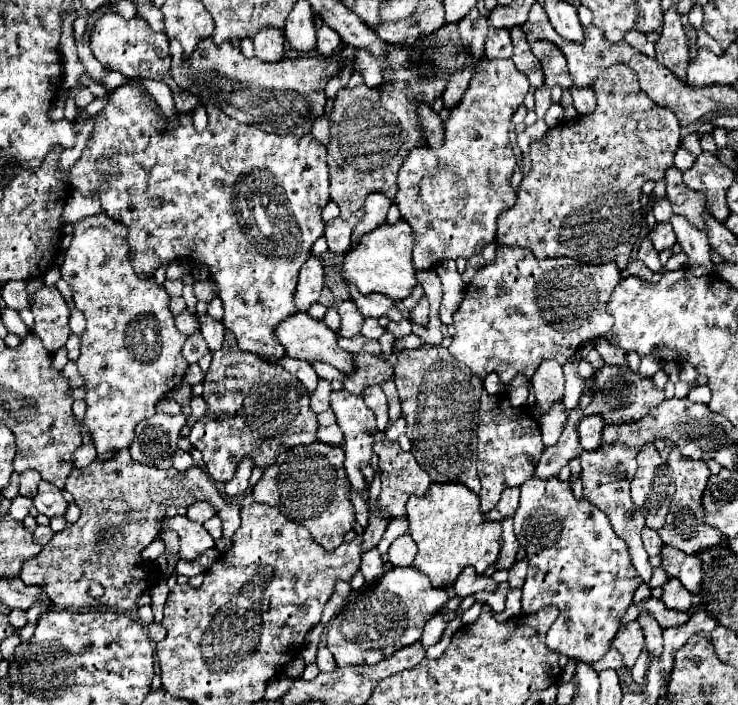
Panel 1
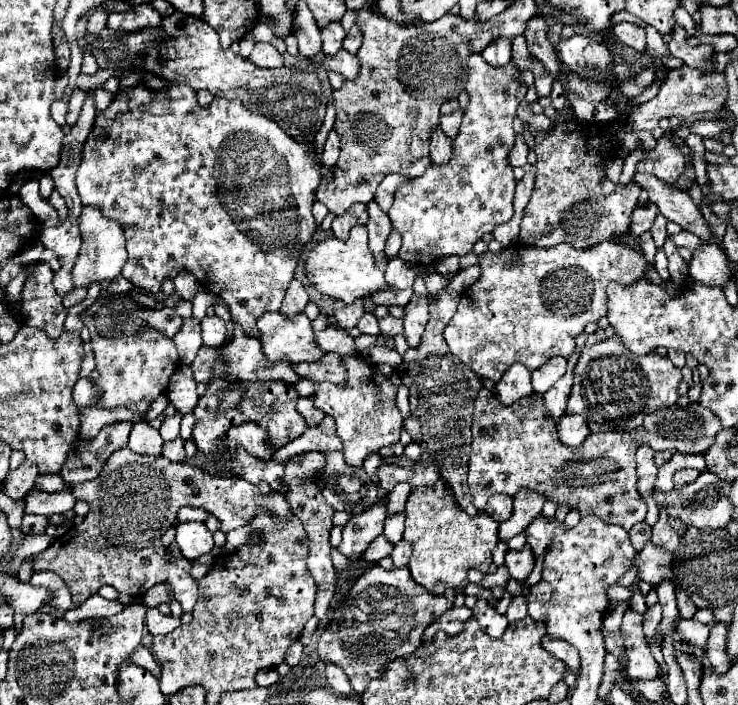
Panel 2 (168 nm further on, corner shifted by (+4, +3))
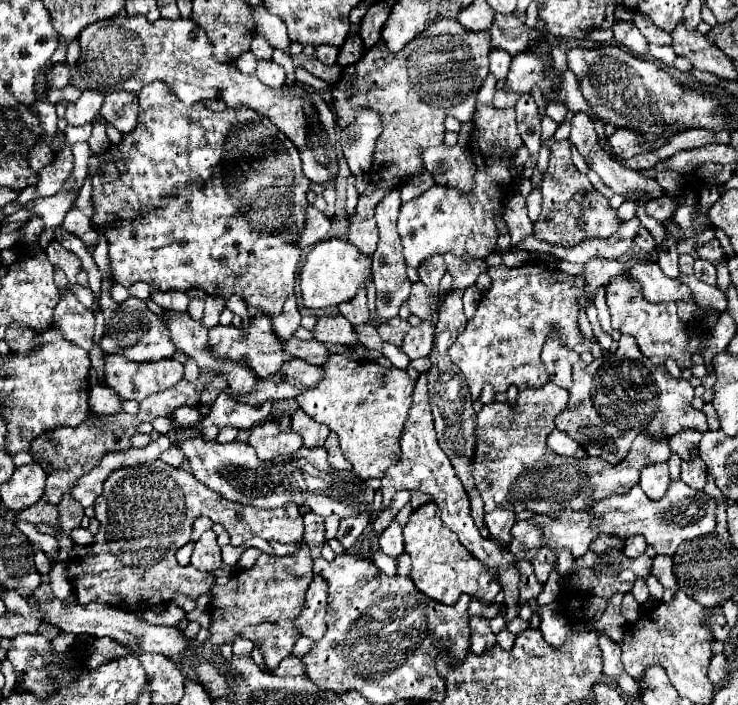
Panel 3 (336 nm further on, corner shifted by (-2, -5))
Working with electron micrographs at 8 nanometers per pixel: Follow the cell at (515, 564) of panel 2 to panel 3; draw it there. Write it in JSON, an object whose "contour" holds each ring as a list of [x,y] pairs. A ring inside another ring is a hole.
{"contour":[[[540,549],[540,553],[536,553],[536,557],[532,559],[532,567],[536,573],[536,579],[540,583],[544,583],[548,579],[548,573],[552,569],[552,565],[556,563],[556,557],[552,557],[554,553],[550,549]]]}

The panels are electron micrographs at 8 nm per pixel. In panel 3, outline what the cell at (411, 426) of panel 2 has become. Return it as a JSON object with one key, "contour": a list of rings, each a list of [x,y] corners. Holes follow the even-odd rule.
{"contour":[[[420,375],[416,381],[416,389],[414,389],[414,401],[410,407],[410,415],[406,419],[406,427],[402,433],[402,457],[400,461],[388,469],[388,473],[382,477],[382,493],[384,493],[384,509],[390,505],[392,495],[400,489],[408,489],[408,491],[422,491],[426,495],[430,495],[440,511],[442,511],[442,523],[452,529],[460,543],[482,563],[486,563],[490,569],[494,569],[494,575],[500,579],[502,591],[504,591],[504,605],[508,607],[508,619],[514,619],[518,615],[518,569],[516,569],[516,561],[512,561],[512,555],[496,541],[492,539],[484,539],[472,517],[470,517],[470,501],[468,495],[450,463],[450,459],[446,457],[446,453],[438,447],[436,441],[436,431],[434,431],[434,421],[432,421],[432,411],[430,411],[430,403],[428,403],[428,389],[426,389],[426,375]]]}

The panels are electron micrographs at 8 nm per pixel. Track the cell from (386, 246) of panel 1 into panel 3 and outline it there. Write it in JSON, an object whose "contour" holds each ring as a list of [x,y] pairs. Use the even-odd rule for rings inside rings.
{"contour":[[[328,239],[318,243],[308,253],[306,263],[300,269],[300,277],[302,277],[300,289],[302,289],[304,305],[312,309],[324,309],[324,307],[352,301],[352,297],[360,289],[366,289],[366,285],[370,283],[370,263],[372,263],[372,257],[360,253],[348,241]]]}

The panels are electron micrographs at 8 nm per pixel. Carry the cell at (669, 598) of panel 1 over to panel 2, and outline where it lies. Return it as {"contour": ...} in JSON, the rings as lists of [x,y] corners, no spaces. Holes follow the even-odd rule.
{"contour":[[[678,591],[678,611],[680,611],[682,619],[692,619],[694,613],[698,611],[696,605],[692,603],[692,599],[684,591]]]}

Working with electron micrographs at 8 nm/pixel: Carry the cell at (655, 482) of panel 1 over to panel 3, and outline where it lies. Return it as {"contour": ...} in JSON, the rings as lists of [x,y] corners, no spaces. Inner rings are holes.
{"contour":[[[648,463],[640,475],[640,487],[650,499],[660,499],[670,483],[668,463]]]}

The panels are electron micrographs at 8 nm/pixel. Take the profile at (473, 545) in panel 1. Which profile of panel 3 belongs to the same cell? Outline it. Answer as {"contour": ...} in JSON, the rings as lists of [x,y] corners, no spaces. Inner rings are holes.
{"contour":[[[426,503],[410,515],[404,527],[404,545],[406,553],[412,557],[410,577],[426,597],[442,605],[454,605],[462,593],[484,603],[492,603],[498,595],[500,581],[496,581],[494,573],[482,561],[476,561],[476,557],[472,557],[472,553],[460,545],[456,533],[442,525],[436,503]]]}

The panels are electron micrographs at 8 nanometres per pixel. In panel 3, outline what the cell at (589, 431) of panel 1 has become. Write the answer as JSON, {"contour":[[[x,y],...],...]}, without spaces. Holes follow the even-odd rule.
{"contour":[[[554,429],[554,431],[550,433],[550,437],[548,437],[548,447],[550,447],[554,453],[558,453],[558,455],[578,457],[578,459],[586,457],[586,449],[584,449],[578,441],[574,441],[568,433],[560,433],[558,429]]]}

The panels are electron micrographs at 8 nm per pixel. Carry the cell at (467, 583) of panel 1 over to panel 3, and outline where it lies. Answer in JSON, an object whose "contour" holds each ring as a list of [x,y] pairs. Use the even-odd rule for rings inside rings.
{"contour":[[[520,561],[518,569],[520,569],[520,585],[518,585],[520,599],[518,599],[518,605],[522,605],[522,603],[528,603],[532,597],[538,597],[538,593],[542,591],[542,585],[536,581],[534,569],[532,569],[530,563]]]}

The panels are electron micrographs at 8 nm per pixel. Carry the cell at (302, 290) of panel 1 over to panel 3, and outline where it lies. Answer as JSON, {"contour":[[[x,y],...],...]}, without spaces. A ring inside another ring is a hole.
{"contour":[[[296,295],[286,299],[286,305],[284,305],[282,313],[272,321],[272,327],[274,327],[274,333],[282,341],[288,341],[288,339],[294,337],[296,329],[300,327],[300,311],[298,311],[298,305],[296,305]]]}

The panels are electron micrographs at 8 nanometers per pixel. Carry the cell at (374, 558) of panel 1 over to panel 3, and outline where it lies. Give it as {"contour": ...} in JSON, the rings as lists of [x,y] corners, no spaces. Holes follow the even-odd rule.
{"contour":[[[392,521],[392,525],[380,535],[380,551],[390,557],[400,557],[400,553],[404,553],[402,527],[396,521]]]}

